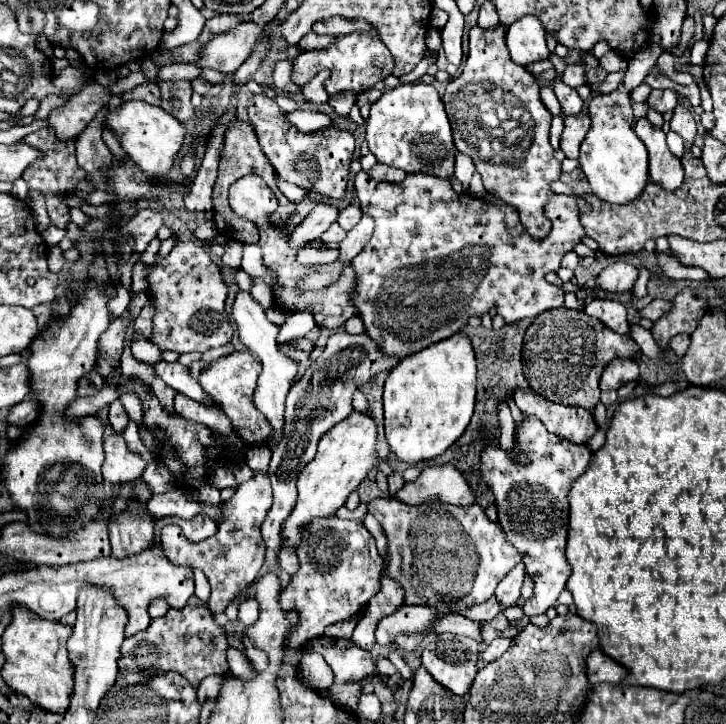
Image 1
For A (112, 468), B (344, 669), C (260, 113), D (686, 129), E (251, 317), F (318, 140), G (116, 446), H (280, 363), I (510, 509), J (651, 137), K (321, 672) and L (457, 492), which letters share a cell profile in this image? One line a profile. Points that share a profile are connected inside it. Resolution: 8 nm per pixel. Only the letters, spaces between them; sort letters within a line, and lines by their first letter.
A G
B
C F
D
E H
I
J
K
L

